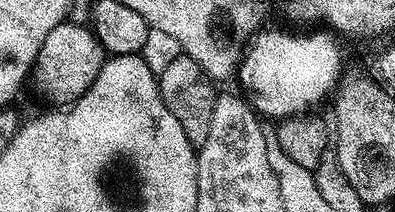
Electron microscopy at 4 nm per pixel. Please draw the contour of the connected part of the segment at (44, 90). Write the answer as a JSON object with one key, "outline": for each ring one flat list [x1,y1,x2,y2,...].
{"outline":[[66,22,55,26,55,30,43,38,43,46,39,46,37,60,33,63,31,84,37,87,43,99,53,103,50,105,68,106,91,87,106,59,107,51,92,27]]}

